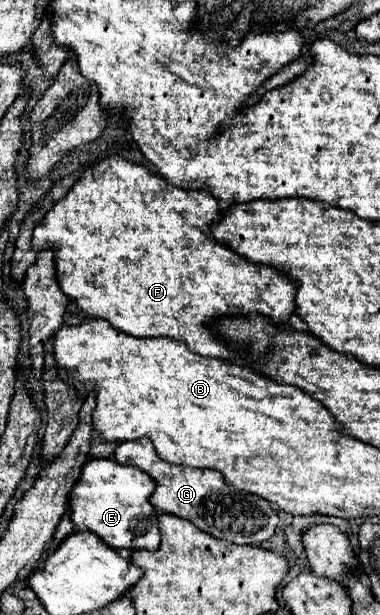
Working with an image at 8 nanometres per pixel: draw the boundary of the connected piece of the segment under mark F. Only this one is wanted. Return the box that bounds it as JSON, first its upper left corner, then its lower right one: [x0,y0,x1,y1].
[31,154,295,358]

